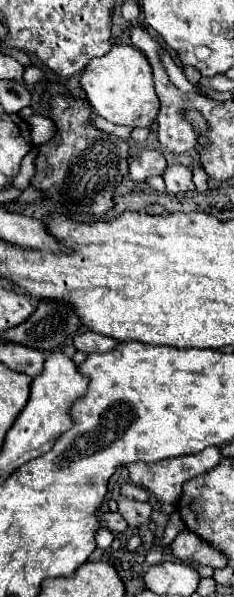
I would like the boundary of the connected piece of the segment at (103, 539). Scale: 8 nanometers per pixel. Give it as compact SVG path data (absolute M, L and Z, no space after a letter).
M100 527L100 529L96 531L96 543L98 543L98 547L108 549L108 547L110 547L110 543L112 543L112 539L114 539L114 533L112 533L110 529Z

